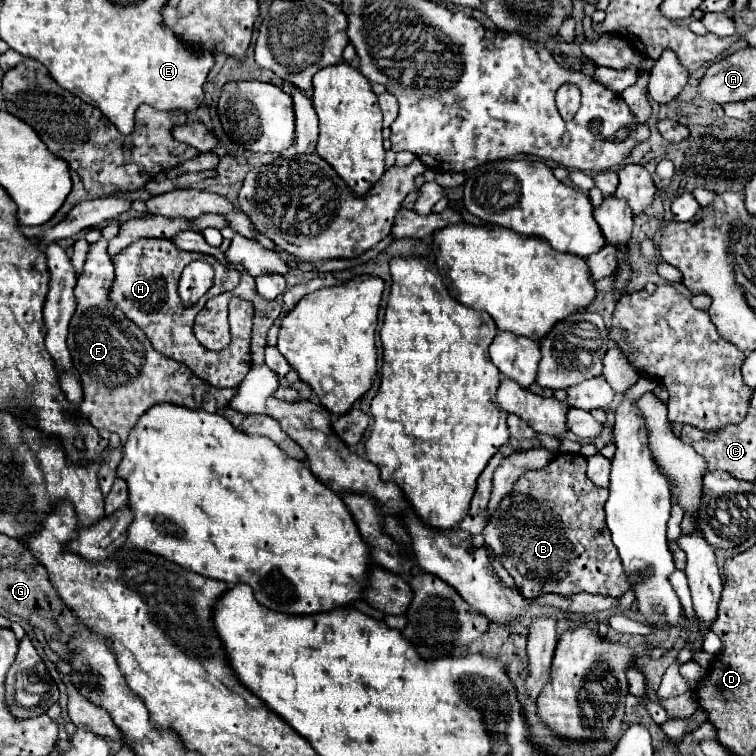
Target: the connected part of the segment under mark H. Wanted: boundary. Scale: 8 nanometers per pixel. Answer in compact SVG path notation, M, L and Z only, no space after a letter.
M143 238L133 242L129 248L119 252L113 258L115 264L115 278L109 288L109 300L123 310L123 314L137 324L147 338L151 340L153 348L157 352L163 352L163 356L173 358L177 362L183 362L187 368L193 370L195 376L209 382L215 388L237 388L241 380L251 370L251 354L249 354L249 342L251 342L251 326L253 326L253 304L241 298L229 300L229 326L231 326L231 344L221 352L211 352L199 344L199 340L193 334L193 320L197 312L205 306L205 302L217 294L229 292L239 284L239 274L233 270L223 270L223 266L215 266L215 282L209 288L209 292L195 304L195 306L183 306L177 286L179 276L183 268L199 258L207 258L209 254L203 252L183 252L179 250L171 240L165 238Z

